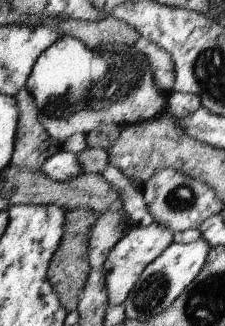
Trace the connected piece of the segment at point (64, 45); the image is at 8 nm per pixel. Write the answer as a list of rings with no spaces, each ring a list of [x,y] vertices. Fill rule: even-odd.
[[[68,34],[61,35],[52,46],[48,46],[40,56],[35,60],[34,66],[28,75],[28,80],[26,80],[25,88],[28,90],[34,90],[34,98],[38,98],[38,110],[42,110],[42,122],[46,122],[46,130],[51,138],[51,140],[56,139],[57,141],[63,143],[75,134],[82,133],[87,135],[92,132],[97,126],[102,126],[103,124],[116,124],[116,125],[129,125],[132,123],[146,122],[146,120],[156,118],[157,116],[162,116],[162,114],[170,113],[167,110],[169,105],[170,92],[167,90],[162,90],[158,86],[158,83],[154,78],[153,63],[147,60],[146,54],[139,51],[137,46],[106,46],[106,48],[96,47],[94,50],[86,48],[86,45],[77,38],[68,36]]]

